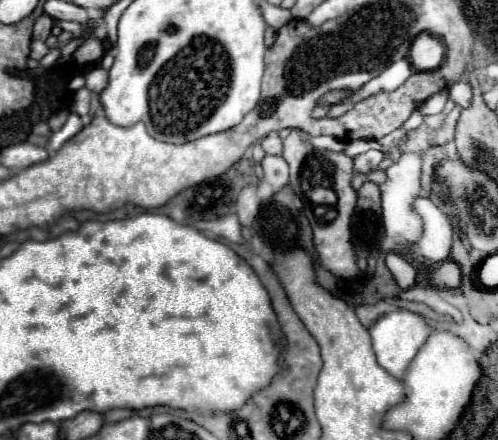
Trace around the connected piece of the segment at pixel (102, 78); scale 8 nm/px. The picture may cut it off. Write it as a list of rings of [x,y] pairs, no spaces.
[[[95,66],[93,70],[89,70],[87,72],[87,88],[91,90],[91,92],[103,92],[103,88],[107,86],[107,70],[105,68],[101,68],[101,66]]]

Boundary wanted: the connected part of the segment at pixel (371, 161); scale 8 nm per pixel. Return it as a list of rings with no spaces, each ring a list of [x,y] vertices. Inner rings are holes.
[[[367,150],[355,158],[355,170],[357,172],[369,172],[379,166],[379,162],[385,158],[381,150]]]

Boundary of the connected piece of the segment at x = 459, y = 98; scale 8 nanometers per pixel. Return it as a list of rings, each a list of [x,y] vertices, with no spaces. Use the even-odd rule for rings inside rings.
[[[457,82],[455,86],[449,88],[449,98],[459,104],[461,108],[467,108],[471,104],[471,86],[467,82]]]

